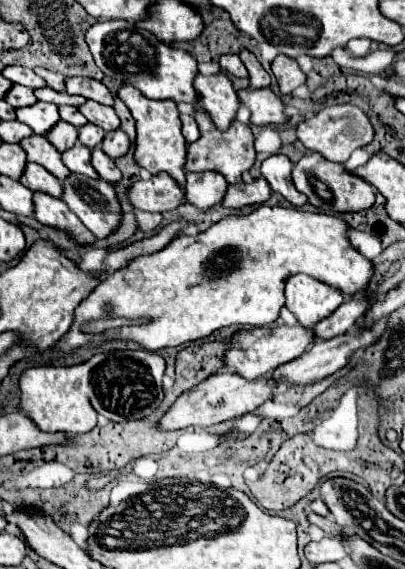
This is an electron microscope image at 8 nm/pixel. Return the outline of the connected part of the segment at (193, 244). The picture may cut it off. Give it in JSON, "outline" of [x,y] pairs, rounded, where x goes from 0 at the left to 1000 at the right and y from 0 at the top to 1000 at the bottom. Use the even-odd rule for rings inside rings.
{"outline":[[[644,360],[615,378],[560,378],[511,406],[486,413],[452,413],[432,417],[412,434],[388,445],[348,448],[316,466],[269,480],[254,497],[200,529],[185,547],[185,564],[165,589],[141,599],[121,617],[175,624],[200,606],[230,599],[328,599],[363,617],[393,617],[402,610],[432,610],[462,599],[481,599],[496,592],[521,589],[531,578],[565,575],[565,571],[620,571],[620,575],[654,575],[689,557],[689,543],[704,536],[704,494],[719,483],[753,480],[773,490],[788,490],[847,518],[877,522],[896,518],[911,504],[916,483],[926,476],[921,462],[896,452],[862,424],[862,392],[827,378],[738,371],[738,367],[704,367],[704,364],[664,364]],[[244,561],[353,561],[348,571],[309,571],[289,578],[264,578],[254,585],[210,585],[205,571]]]}

